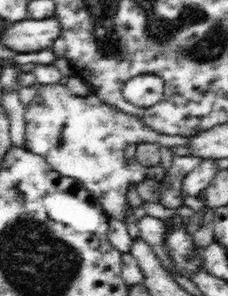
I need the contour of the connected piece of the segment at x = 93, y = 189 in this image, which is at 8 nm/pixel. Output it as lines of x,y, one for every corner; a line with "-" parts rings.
52,83
42,85
25,109
25,144
33,154
40,154
61,176
79,180
85,188
100,200
108,218
118,218
126,222
129,210
127,190
136,186
147,176
148,167
139,164
137,159
127,159
125,150
131,143
155,143
171,148
186,146
189,136
167,136
155,132
135,115
127,114
100,100
95,94
76,96
69,92
66,85

